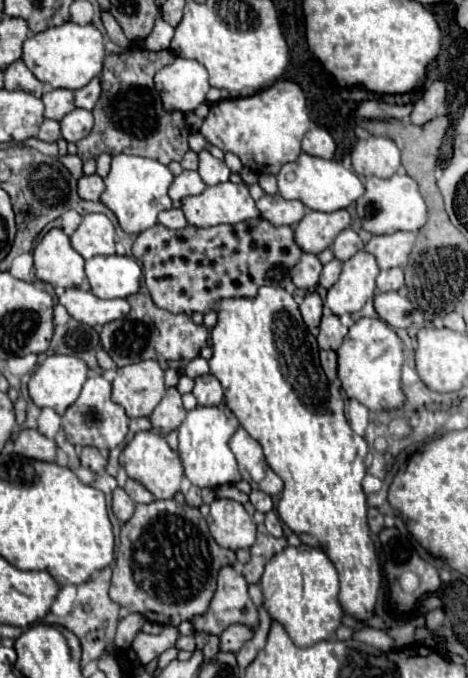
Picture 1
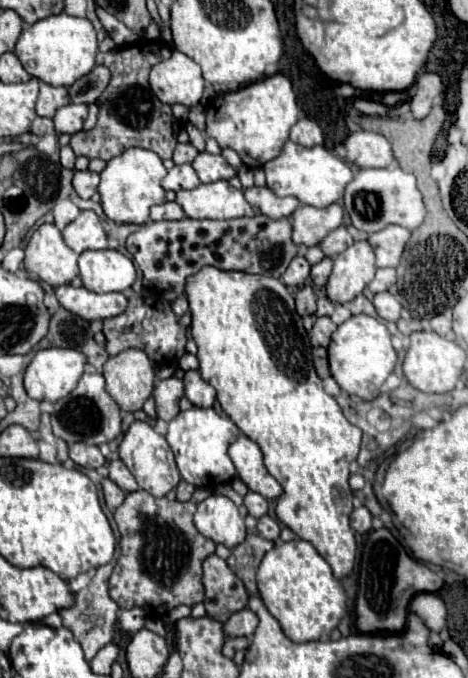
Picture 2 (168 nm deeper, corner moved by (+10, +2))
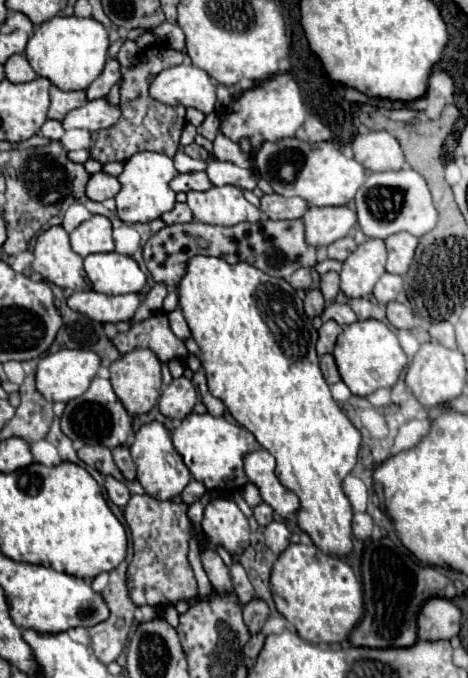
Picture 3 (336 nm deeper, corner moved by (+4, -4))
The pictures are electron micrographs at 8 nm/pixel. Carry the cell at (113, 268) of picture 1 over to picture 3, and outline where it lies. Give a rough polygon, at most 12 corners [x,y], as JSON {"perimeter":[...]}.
{"perimeter":[[89,254],[95,292],[141,292],[145,274],[123,254]]}

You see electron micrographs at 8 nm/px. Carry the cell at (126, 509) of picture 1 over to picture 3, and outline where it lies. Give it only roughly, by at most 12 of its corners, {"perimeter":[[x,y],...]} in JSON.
{"perimeter":[[105,478],[109,500],[123,508],[131,498],[125,482]]}

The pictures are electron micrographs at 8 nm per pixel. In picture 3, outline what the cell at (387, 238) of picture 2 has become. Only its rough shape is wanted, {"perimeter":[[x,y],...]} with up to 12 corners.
{"perimeter":[[399,232],[385,240],[387,272],[405,274],[417,238]]}

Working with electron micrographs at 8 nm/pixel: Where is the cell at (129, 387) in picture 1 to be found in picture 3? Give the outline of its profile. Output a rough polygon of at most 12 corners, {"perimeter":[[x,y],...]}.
{"perimeter":[[135,348],[109,366],[129,416],[145,414],[161,394],[161,362]]}

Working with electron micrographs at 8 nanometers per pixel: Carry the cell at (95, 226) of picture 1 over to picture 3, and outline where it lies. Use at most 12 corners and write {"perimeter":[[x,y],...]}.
{"perimeter":[[93,216],[79,224],[71,248],[83,258],[115,250],[111,222]]}

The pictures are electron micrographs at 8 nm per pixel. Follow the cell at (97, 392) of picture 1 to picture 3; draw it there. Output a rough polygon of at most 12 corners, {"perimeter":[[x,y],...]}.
{"perimeter":[[93,378],[67,402],[61,430],[71,440],[117,448],[131,418],[111,382]]}

